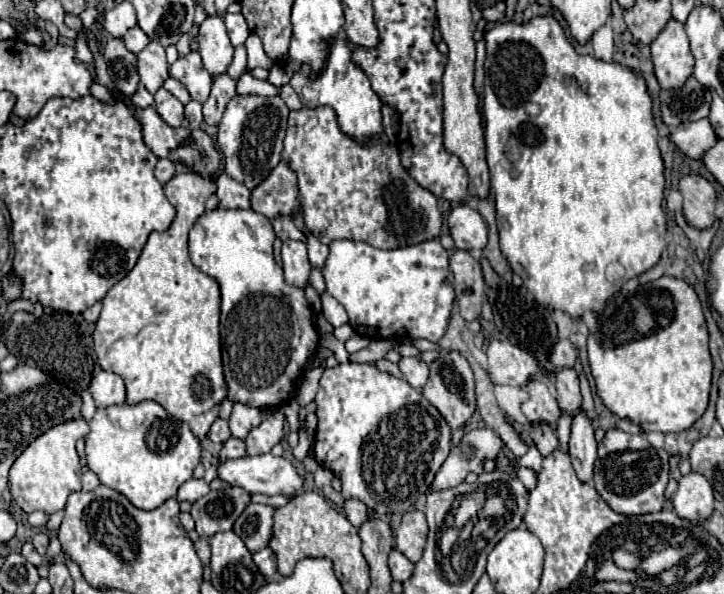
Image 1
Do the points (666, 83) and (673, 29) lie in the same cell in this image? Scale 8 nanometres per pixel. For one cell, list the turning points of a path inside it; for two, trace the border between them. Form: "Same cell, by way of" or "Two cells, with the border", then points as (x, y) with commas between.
Same cell, by way of (674, 74)

